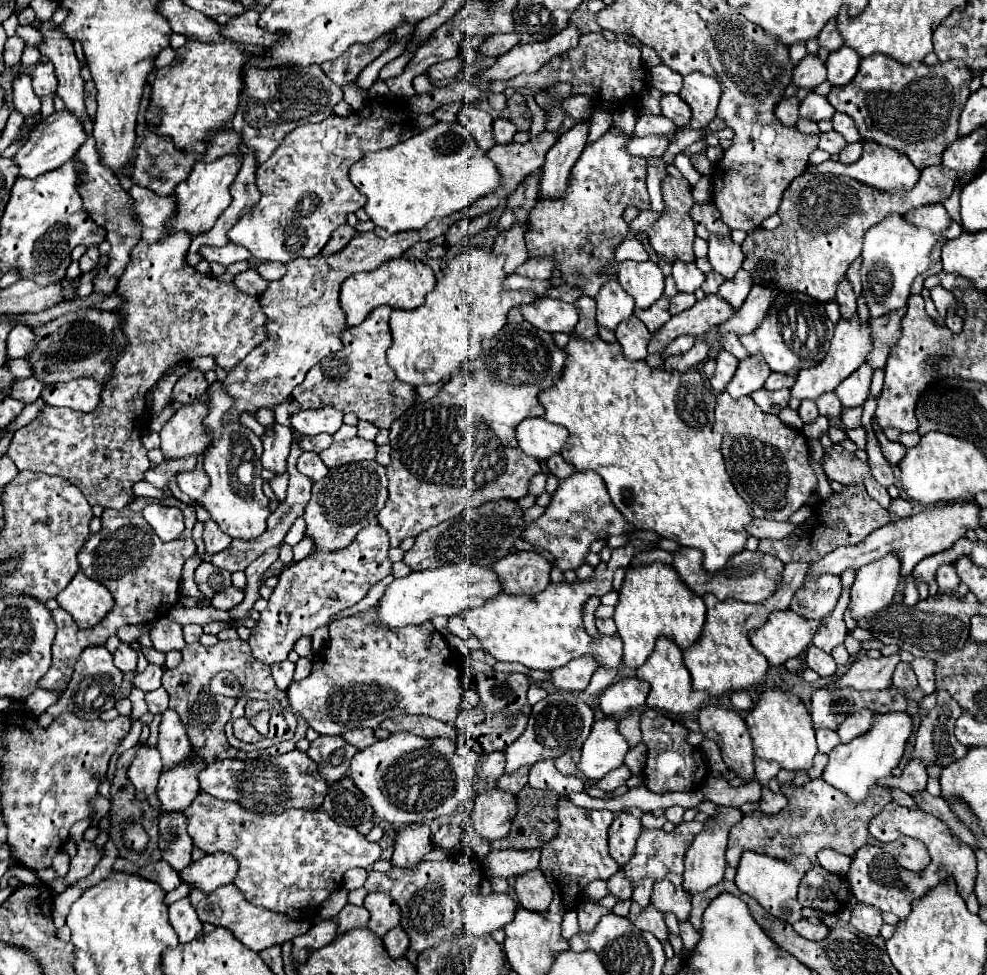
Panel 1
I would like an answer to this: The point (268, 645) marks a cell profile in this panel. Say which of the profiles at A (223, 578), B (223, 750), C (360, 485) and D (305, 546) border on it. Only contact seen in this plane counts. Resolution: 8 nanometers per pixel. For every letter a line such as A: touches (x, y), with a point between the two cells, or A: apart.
A: apart
B: touches (256, 657)
C: touches (350, 543)
D: touches (305, 556)

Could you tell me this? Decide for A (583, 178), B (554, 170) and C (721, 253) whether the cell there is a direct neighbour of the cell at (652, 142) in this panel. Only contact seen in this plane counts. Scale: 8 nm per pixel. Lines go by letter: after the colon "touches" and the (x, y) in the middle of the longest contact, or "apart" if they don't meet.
A: touches (633, 154)
B: apart
C: apart

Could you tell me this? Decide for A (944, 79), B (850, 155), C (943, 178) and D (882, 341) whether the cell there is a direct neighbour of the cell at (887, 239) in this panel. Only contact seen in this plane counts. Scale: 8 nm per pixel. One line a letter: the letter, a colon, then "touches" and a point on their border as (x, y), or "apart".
A: apart
B: apart
C: touches (874, 225)
D: touches (888, 313)

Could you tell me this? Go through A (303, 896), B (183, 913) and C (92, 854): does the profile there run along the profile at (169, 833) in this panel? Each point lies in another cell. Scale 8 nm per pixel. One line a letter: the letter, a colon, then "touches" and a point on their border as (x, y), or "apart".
A: touches (187, 830)
B: apart
C: apart

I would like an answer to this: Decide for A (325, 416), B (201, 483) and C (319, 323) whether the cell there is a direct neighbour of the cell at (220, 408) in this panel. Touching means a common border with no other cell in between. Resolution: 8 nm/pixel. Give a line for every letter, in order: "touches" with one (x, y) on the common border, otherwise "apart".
A: apart
B: touches (209, 481)
C: touches (231, 395)

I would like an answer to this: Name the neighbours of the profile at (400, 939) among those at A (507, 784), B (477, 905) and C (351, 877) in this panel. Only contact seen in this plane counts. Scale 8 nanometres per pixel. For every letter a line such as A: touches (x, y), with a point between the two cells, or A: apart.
A: apart
B: apart
C: apart

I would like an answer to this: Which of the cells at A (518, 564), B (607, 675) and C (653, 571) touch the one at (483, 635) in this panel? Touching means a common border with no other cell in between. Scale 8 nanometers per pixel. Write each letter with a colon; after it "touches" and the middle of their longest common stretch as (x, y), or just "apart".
A: touches (525, 594)
B: touches (608, 668)
C: touches (622, 647)

